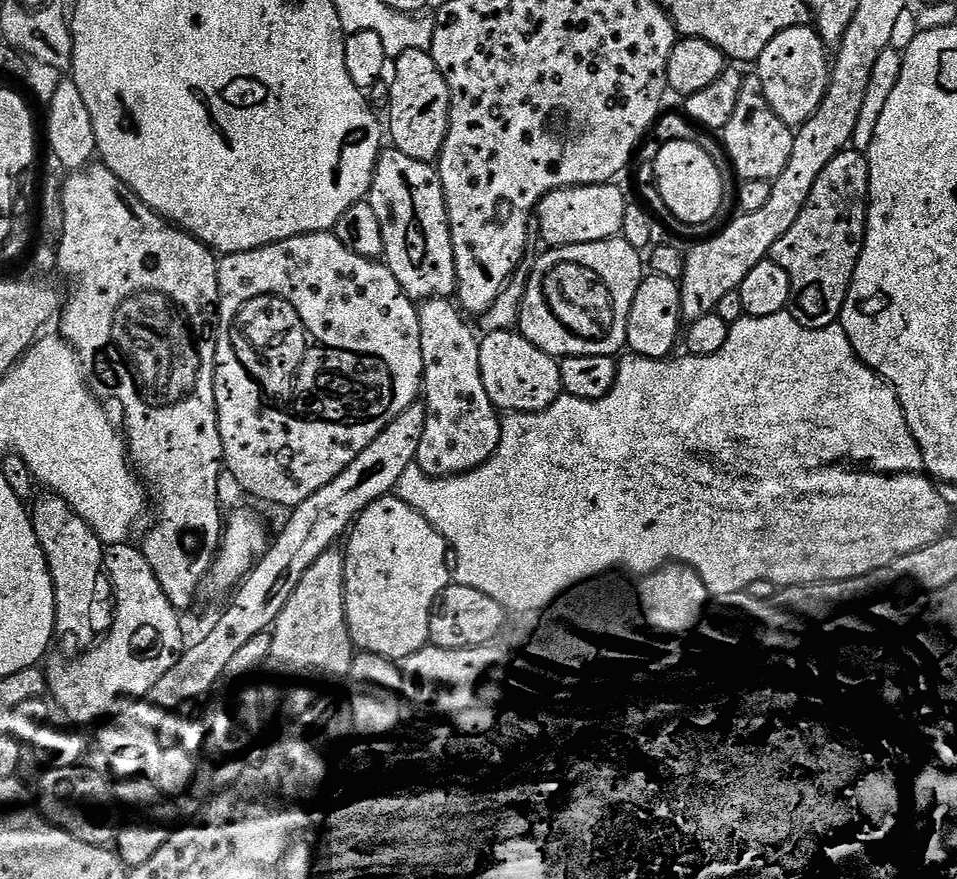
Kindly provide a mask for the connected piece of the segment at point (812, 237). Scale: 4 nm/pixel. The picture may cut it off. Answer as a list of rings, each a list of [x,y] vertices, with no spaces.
[[[860,150],[839,152],[830,162],[830,166],[826,166],[826,170],[818,174],[818,182],[814,182],[814,190],[810,190],[810,198],[798,214],[797,220],[782,234],[782,238],[778,238],[778,242],[774,242],[771,255],[790,274],[792,300],[805,312],[805,317],[836,318],[844,308],[848,287],[864,245],[864,231],[868,228],[869,186],[867,155]]]

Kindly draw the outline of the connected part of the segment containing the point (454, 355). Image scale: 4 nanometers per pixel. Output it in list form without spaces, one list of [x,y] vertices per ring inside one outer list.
[[[442,296],[423,301],[418,311],[424,367],[424,429],[414,460],[429,474],[459,474],[492,456],[500,441],[502,420],[490,394],[486,394],[486,386],[482,386],[480,341],[464,321],[465,313]]]

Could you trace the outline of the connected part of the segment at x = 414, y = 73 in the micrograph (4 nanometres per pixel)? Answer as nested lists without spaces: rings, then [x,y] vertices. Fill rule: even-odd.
[[[406,50],[395,57],[394,64],[396,73],[388,92],[388,120],[386,116],[386,132],[392,135],[391,147],[410,154],[415,160],[435,161],[444,144],[444,133],[448,131],[450,90],[446,78],[442,78],[442,70],[438,70],[431,51]]]

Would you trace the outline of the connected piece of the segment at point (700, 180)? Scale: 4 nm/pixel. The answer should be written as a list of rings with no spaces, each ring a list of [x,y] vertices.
[[[668,138],[656,152],[656,189],[662,194],[669,213],[684,224],[708,224],[721,215],[724,172],[700,144],[688,138]]]

